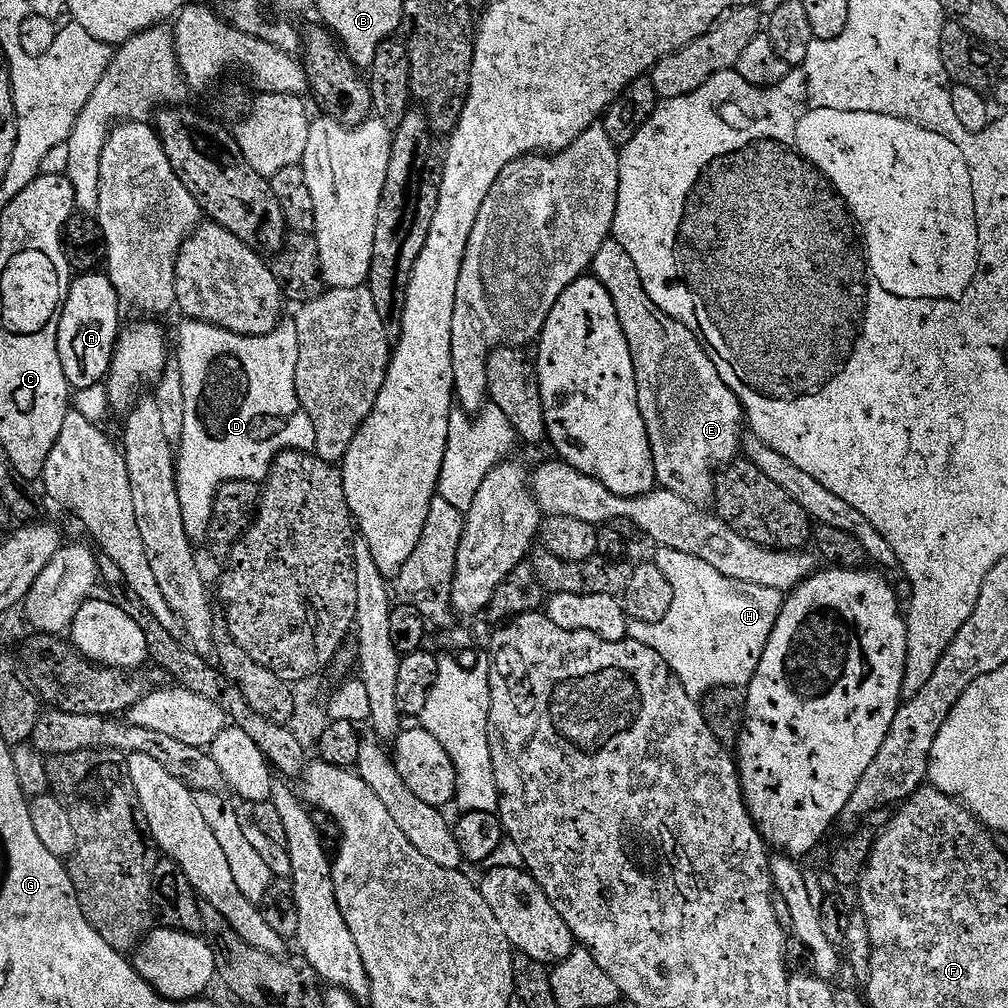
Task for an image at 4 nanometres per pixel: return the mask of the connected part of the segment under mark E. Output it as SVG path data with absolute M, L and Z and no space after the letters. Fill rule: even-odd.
M614 238L605 240L592 260L590 272L598 282L602 282L602 286L606 286L614 302L618 322L630 346L630 358L634 362L634 374L638 386L638 410L642 414L642 422L646 422L646 434L654 458L657 485L663 491L673 492L686 498L692 504L707 505L706 502L709 503L715 494L717 473L735 461L741 451L740 427L743 429L746 424L744 407L741 406L734 390L730 390L730 386L722 382L722 374L714 370L714 362L710 362L698 337L690 330L686 330L682 322L670 318L662 310L658 310L654 302L650 302L650 294L646 294L642 278L638 278L638 270L630 259L630 254L622 250L617 240Z

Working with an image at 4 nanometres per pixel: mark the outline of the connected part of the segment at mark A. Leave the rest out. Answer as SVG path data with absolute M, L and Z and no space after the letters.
M85 271L68 285L64 307L60 310L58 354L62 358L62 370L73 389L89 388L107 377L122 327L120 308L122 309L120 295L103 271Z

